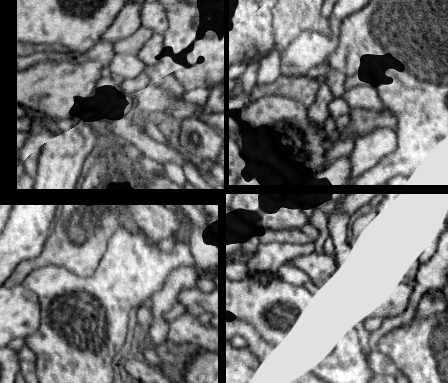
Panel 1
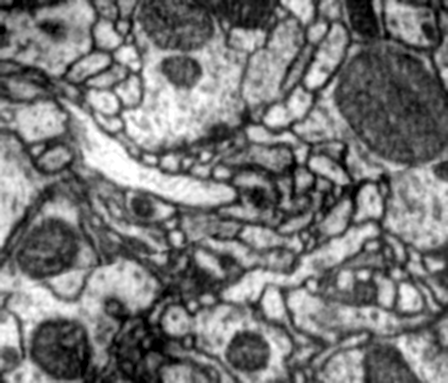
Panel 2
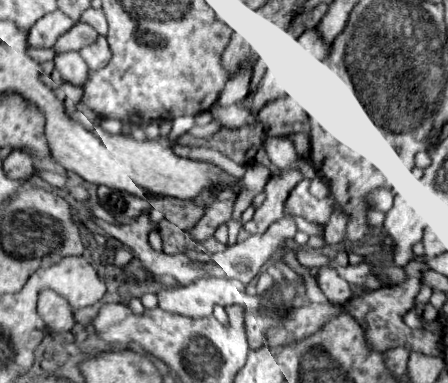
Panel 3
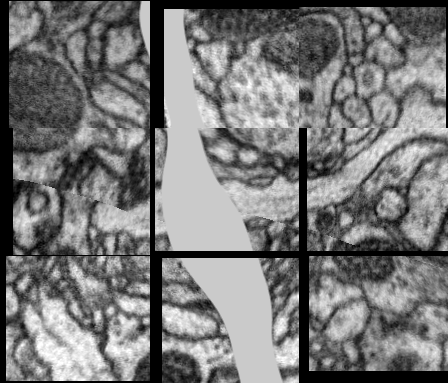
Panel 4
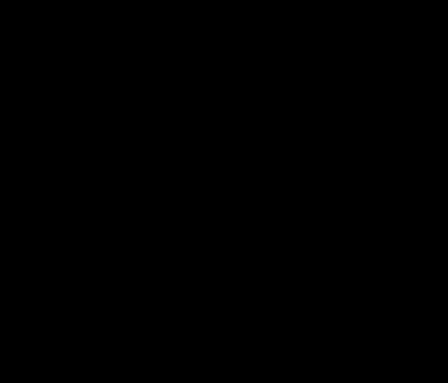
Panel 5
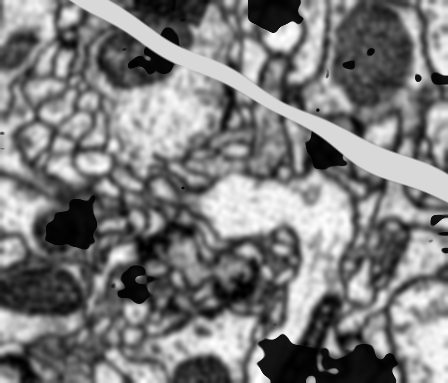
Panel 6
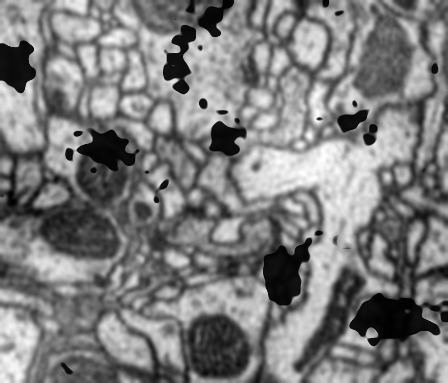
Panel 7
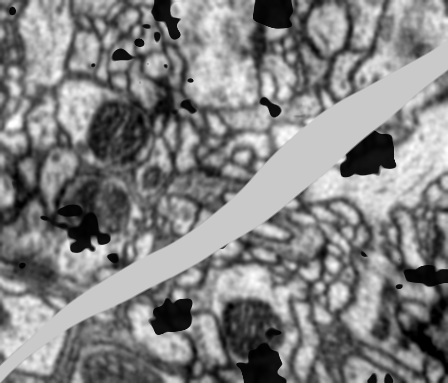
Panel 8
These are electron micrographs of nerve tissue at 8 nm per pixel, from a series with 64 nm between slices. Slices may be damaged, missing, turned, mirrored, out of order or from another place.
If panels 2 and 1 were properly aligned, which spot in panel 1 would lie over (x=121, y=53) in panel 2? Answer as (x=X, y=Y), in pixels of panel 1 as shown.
(x=146, y=15)

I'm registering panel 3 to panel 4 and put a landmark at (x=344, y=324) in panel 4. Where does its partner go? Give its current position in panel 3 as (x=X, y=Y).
(x=55, y=309)

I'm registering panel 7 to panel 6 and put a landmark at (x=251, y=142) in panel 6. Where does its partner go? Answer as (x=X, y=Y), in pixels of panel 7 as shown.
(x=275, y=117)

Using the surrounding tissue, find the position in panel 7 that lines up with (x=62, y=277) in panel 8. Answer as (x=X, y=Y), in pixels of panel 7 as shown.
(x=38, y=284)

